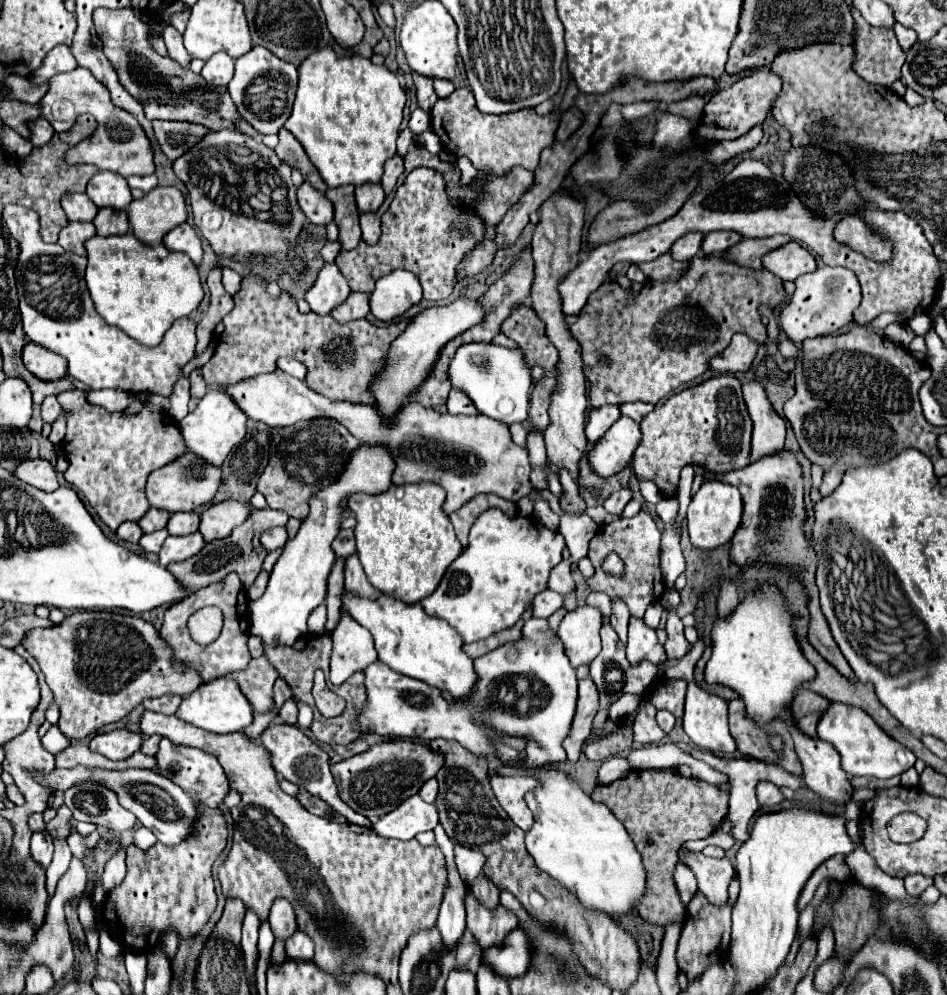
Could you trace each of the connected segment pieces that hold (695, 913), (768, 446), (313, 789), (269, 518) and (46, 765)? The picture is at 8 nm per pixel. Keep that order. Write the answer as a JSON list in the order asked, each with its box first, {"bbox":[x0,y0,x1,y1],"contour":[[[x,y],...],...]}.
[{"bbox":[676,879,738,979],"contour":[[[734,879],[730,885],[730,897],[728,903],[724,907],[716,907],[712,905],[704,895],[694,895],[694,899],[688,903],[688,915],[678,939],[678,949],[676,949],[676,959],[678,965],[684,969],[684,973],[688,975],[688,979],[696,979],[700,977],[706,967],[710,965],[710,953],[716,951],[716,947],[722,943],[722,937],[726,935],[726,929],[732,927],[730,915],[732,915],[732,905],[738,897],[738,881]]]},{"bbox":[744,381,786,461],"contour":[[[750,381],[744,383],[744,401],[754,423],[752,431],[752,451],[750,461],[758,461],[766,455],[776,455],[784,449],[786,439],[786,423],[784,419],[772,409],[770,401],[760,383]]]},{"bbox":[260,723,370,827],"contour":[[[274,723],[270,725],[268,729],[264,729],[264,733],[260,735],[264,747],[270,751],[272,755],[272,767],[276,769],[276,773],[280,773],[286,781],[302,787],[302,789],[308,789],[308,793],[312,793],[314,797],[320,797],[322,801],[326,801],[336,813],[344,815],[348,819],[348,823],[354,823],[354,825],[362,825],[362,827],[370,827],[370,821],[352,811],[340,797],[338,797],[338,791],[336,791],[336,783],[334,783],[334,777],[330,773],[330,767],[328,767],[328,753],[318,747],[312,739],[308,739],[298,727],[294,725],[288,725],[288,723]]]},{"bbox":[168,509,288,593],"contour":[[[254,509],[250,513],[250,517],[234,529],[234,533],[226,539],[220,539],[220,541],[212,541],[212,543],[206,543],[204,549],[200,553],[196,553],[192,559],[186,559],[186,561],[180,561],[180,563],[170,563],[168,565],[168,571],[180,581],[180,585],[184,587],[186,593],[194,593],[214,581],[220,581],[222,577],[226,577],[230,571],[236,571],[240,573],[240,579],[244,583],[244,587],[248,589],[254,579],[258,577],[260,573],[260,567],[264,563],[264,557],[268,555],[266,549],[260,545],[260,535],[276,525],[286,525],[288,523],[288,515],[280,513],[280,511],[272,511],[272,509]]]},{"bbox":[2,645,54,813],"contour":[[[18,645],[14,651],[16,651],[18,655],[22,655],[22,657],[24,657],[24,659],[30,664],[30,667],[38,673],[38,677],[40,677],[41,699],[40,705],[38,705],[36,711],[32,713],[32,721],[30,721],[28,729],[26,729],[20,737],[14,737],[12,741],[8,741],[8,743],[2,745],[2,747],[4,747],[4,753],[6,753],[6,759],[4,759],[2,767],[4,767],[4,771],[8,771],[8,773],[11,774],[16,786],[21,793],[24,793],[28,813],[40,813],[40,811],[44,811],[44,809],[48,807],[46,801],[48,801],[48,797],[52,795],[52,789],[44,789],[44,787],[32,777],[32,773],[36,773],[36,771],[38,771],[38,773],[52,773],[52,769],[54,769],[54,755],[48,753],[48,751],[42,747],[42,741],[40,741],[40,737],[38,737],[38,727],[44,723],[44,713],[46,713],[46,709],[52,705],[54,695],[52,695],[50,687],[46,685],[45,677],[40,671],[38,663],[36,663],[36,660],[28,653],[28,651],[26,651],[22,645]]]}]

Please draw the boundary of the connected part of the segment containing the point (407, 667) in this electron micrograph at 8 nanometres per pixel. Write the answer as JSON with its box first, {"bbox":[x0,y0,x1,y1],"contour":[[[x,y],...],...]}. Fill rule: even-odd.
{"bbox":[342,593,476,699],"contour":[[[344,593],[342,609],[346,609],[362,627],[372,633],[378,659],[390,669],[414,679],[422,679],[428,685],[436,685],[438,689],[448,689],[456,699],[466,697],[472,691],[476,673],[472,659],[462,651],[462,639],[444,619],[424,613],[420,603],[406,605],[388,595],[380,595],[376,601],[372,601]]]}

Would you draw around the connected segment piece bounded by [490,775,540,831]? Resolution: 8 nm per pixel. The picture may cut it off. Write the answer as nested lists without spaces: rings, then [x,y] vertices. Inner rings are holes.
[[[492,775],[490,783],[496,793],[498,803],[508,813],[508,817],[522,831],[528,831],[534,823],[534,817],[524,801],[524,797],[526,797],[526,793],[536,789],[536,785],[540,785],[540,781],[530,775],[526,775],[526,777],[496,777],[496,775]]]

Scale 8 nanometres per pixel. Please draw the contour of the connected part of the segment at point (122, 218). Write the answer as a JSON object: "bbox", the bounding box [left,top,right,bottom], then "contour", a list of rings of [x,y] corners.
{"bbox":[94,209,128,237],"contour":[[[100,209],[96,219],[94,219],[94,227],[98,231],[98,235],[108,237],[108,235],[124,235],[128,233],[128,217],[126,211],[116,211],[116,209]]]}

